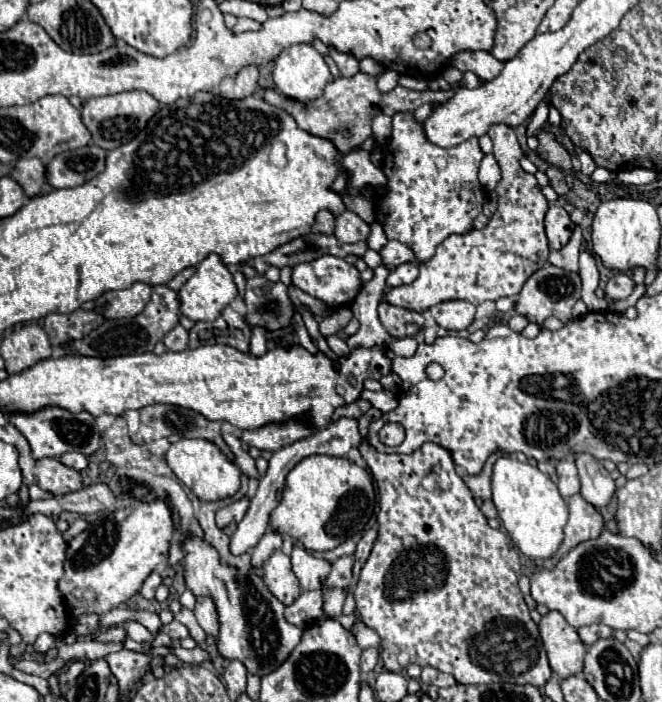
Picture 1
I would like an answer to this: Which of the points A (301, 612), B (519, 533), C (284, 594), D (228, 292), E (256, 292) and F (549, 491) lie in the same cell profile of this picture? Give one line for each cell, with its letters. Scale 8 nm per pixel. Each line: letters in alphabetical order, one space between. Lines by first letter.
A
B F
C
D
E

